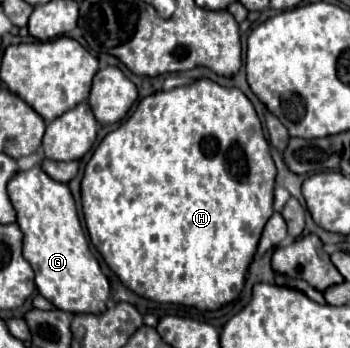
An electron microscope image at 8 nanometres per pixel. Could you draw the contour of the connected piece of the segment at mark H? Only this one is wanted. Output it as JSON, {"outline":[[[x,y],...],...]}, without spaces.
{"outline":[[[196,80],[190,86],[180,86],[174,90],[162,90],[156,94],[146,96],[134,114],[114,132],[110,132],[94,150],[84,178],[82,178],[82,212],[86,220],[86,228],[90,234],[92,244],[102,254],[110,270],[120,278],[120,282],[132,290],[134,294],[160,302],[160,304],[182,304],[192,306],[196,310],[218,310],[232,300],[238,298],[244,278],[248,272],[248,266],[254,258],[260,234],[268,222],[268,218],[274,214],[272,202],[274,202],[274,178],[276,178],[276,166],[272,162],[270,166],[270,146],[264,138],[260,118],[256,114],[254,120],[254,106],[252,102],[238,90],[238,88],[224,88],[212,80]]]}

